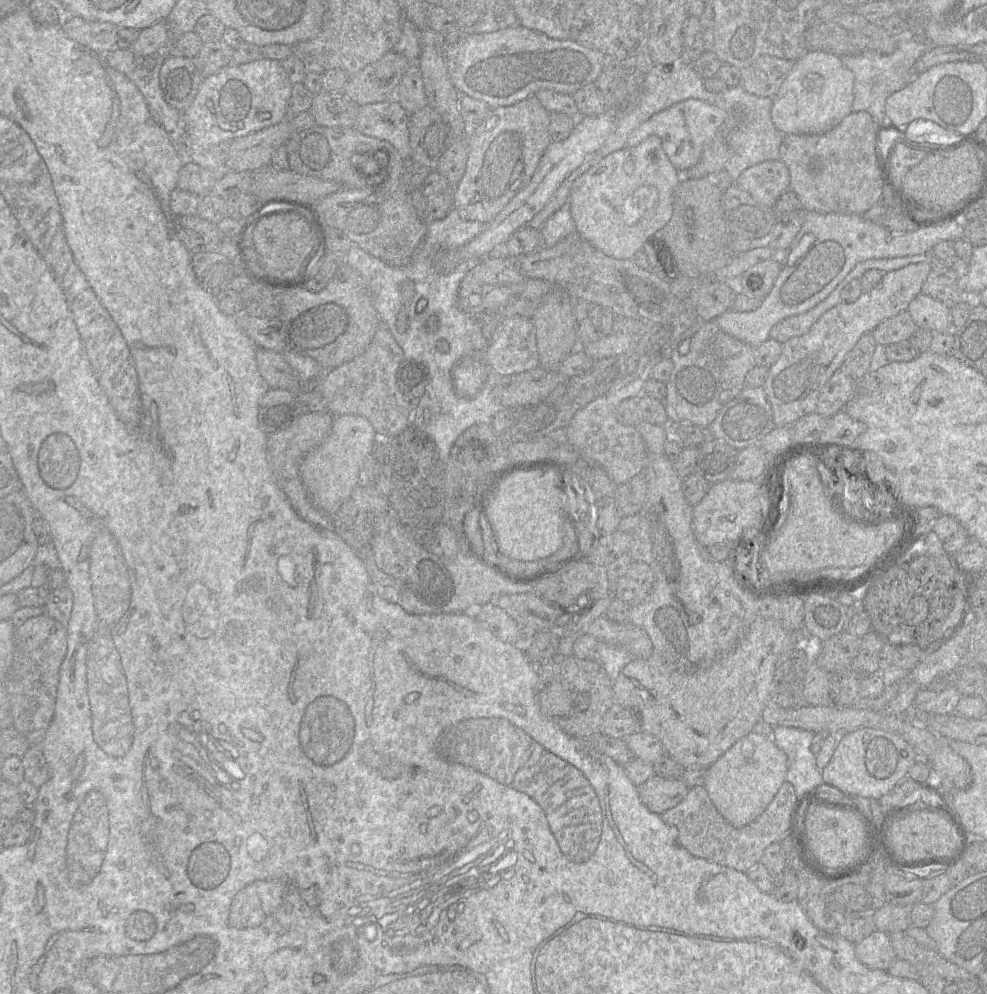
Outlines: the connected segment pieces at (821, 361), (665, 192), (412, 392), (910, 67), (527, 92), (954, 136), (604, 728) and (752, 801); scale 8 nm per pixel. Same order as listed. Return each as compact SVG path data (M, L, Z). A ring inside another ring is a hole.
M925 261L885 273L876 287L862 292L856 301L839 302L825 312L807 333L782 344L781 354L769 367L762 385L772 408L775 428L790 427L800 418L815 413L821 390L841 368L859 338L864 333L872 332L885 319L907 310L909 303L921 293L932 267L933 261Z
M656 135L647 137L635 147L624 147L601 158L572 183L568 204L576 231L605 255L616 259L631 259L637 251L643 250L644 244L671 219L674 191L682 177L682 173L667 157L662 141ZM626 160L634 163L632 174L624 169Z
M404 359L396 372L397 385L409 401L420 399L425 393L429 371L423 363Z
M899 38L895 51L890 55L865 51L859 55L842 57L844 66L851 70L855 76L852 112L867 112L878 125L888 122L885 114L886 100L914 81L917 77L914 76L915 62L932 46L927 40Z
M520 24L495 32L469 34L444 49L448 73L457 91L486 103L491 109L512 106L544 89L573 95L582 87L596 82L607 59L602 52L572 39L553 39Z
M915 120L904 127L898 127L906 139L916 143L946 146L957 143L961 137L960 133L950 132L930 120Z
M614 704L605 714L599 734L612 738L623 738L640 732L638 716L629 708Z
M751 731L708 767L703 786L720 812L734 827L741 828L761 815L786 781L787 755L771 736Z

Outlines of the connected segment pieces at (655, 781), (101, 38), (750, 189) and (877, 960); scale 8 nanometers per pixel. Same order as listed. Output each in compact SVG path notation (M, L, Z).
M659 776L650 777L637 788L642 803L649 811L658 815L678 805L689 791L679 779Z
M70 17L62 25L70 39L99 53L109 53L117 48L118 27L110 22L87 21Z
M781 160L764 161L744 170L735 184L759 204L774 208L782 192L790 188L790 173Z
M874 930L854 945L857 959L869 968L886 971L896 959L889 935L883 931Z

